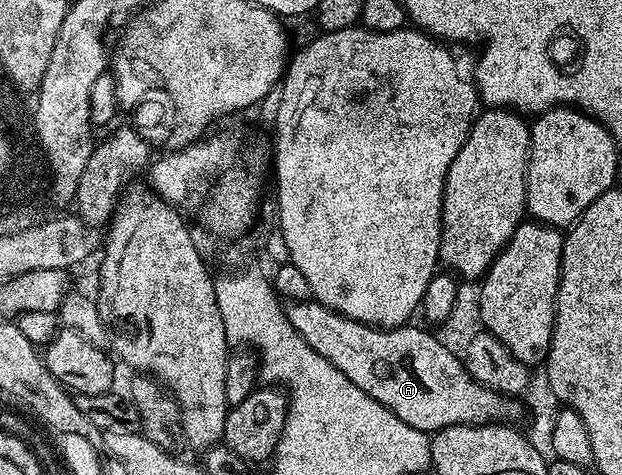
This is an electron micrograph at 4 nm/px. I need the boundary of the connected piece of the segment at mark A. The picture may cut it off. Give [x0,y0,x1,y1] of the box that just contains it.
[286,300,522,432]

